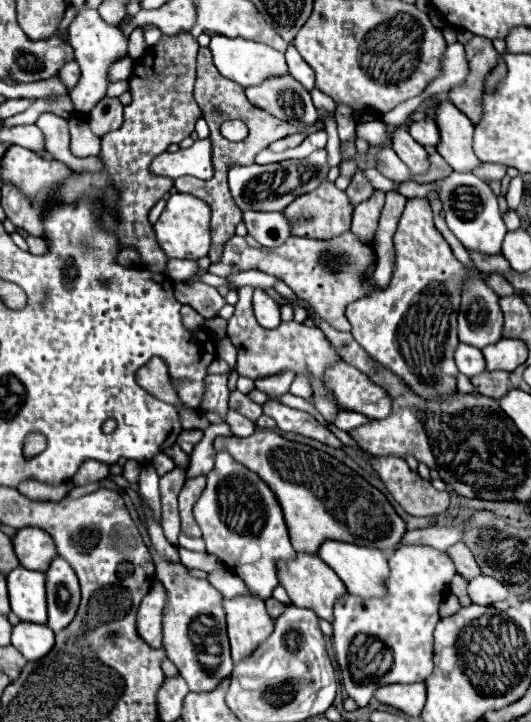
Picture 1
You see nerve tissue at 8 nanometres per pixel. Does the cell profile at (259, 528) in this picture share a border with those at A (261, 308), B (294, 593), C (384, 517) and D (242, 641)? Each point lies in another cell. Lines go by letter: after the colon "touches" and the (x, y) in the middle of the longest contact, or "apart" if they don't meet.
A: apart
B: touches (281, 561)
C: touches (270, 490)
D: touches (257, 595)

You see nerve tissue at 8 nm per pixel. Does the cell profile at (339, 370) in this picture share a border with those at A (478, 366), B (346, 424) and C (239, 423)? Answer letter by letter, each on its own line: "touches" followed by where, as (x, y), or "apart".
A: apart
B: touches (360, 412)
C: apart

